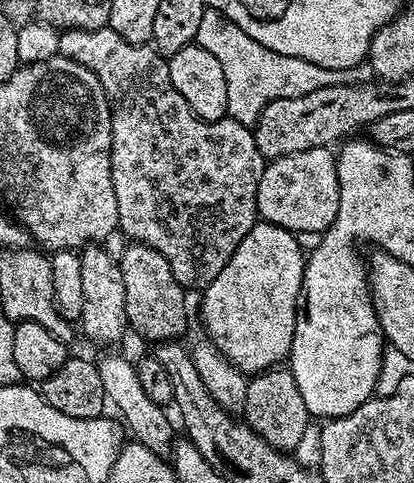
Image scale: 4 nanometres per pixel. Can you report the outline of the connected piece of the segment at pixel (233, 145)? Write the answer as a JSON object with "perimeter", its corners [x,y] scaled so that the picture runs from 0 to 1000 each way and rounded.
{"perimeter":[[[263,52],[222,64],[184,56],[171,64],[145,64],[143,112],[167,118],[176,126],[205,135],[205,143],[234,151],[234,168],[244,168],[254,193],[268,207],[268,356],[273,358],[273,400],[283,400],[287,478],[295,484],[307,484],[316,503],[345,503],[355,511],[374,516],[379,524],[389,524],[389,532],[399,532],[399,540],[408,540],[408,557],[418,557],[418,573],[428,573],[428,582],[444,598],[461,600],[464,594],[471,607],[488,605],[490,596],[510,588],[514,573],[524,573],[524,565],[534,565],[534,557],[543,557],[553,532],[563,532],[563,524],[572,516],[572,507],[582,507],[592,482],[601,482],[601,474],[611,474],[611,466],[621,460],[626,443],[623,379],[633,371],[640,331],[621,308],[614,269],[599,257],[575,255],[572,248],[556,242],[512,255],[486,251],[466,234],[466,226],[457,226],[457,217],[447,217],[447,201],[437,201],[437,193],[428,193],[428,184],[418,184],[403,122],[386,114],[372,95],[302,85],[302,77],[285,72]]]}

